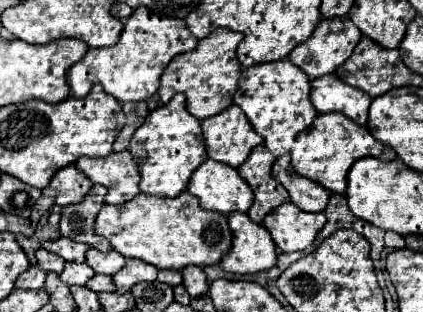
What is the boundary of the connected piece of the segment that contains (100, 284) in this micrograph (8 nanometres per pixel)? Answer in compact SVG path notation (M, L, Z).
M93 275L89 281L87 281L87 287L95 293L103 293L103 291L115 291L115 283L109 275Z

